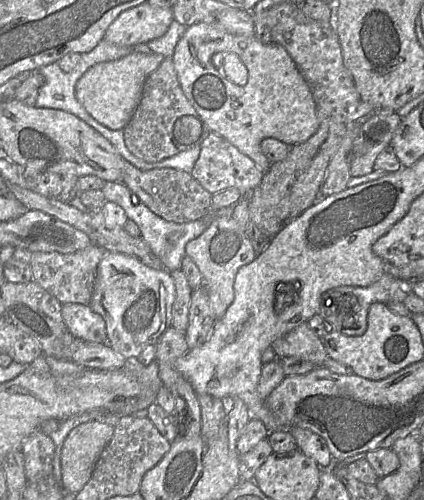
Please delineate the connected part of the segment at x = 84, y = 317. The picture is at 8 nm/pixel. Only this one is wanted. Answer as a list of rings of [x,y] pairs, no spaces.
[[[62,304],[61,314],[69,332],[74,337],[89,343],[106,342],[105,321],[88,304]]]

